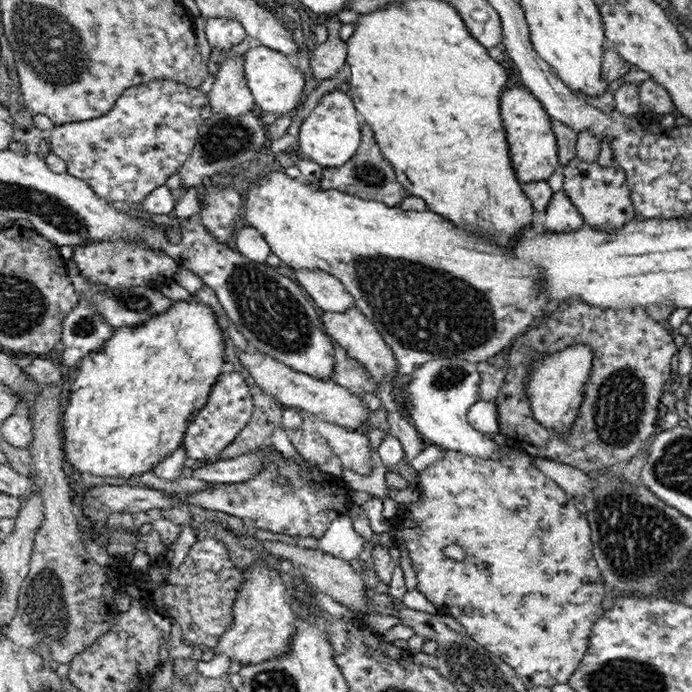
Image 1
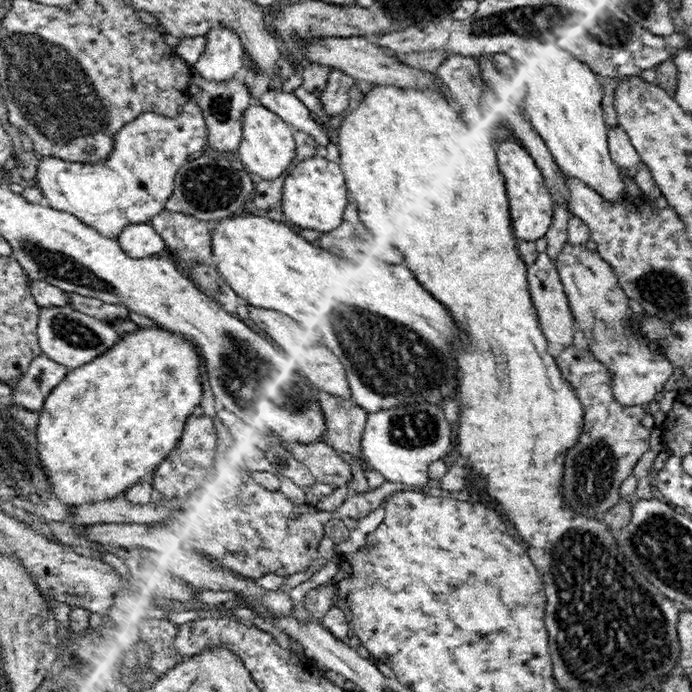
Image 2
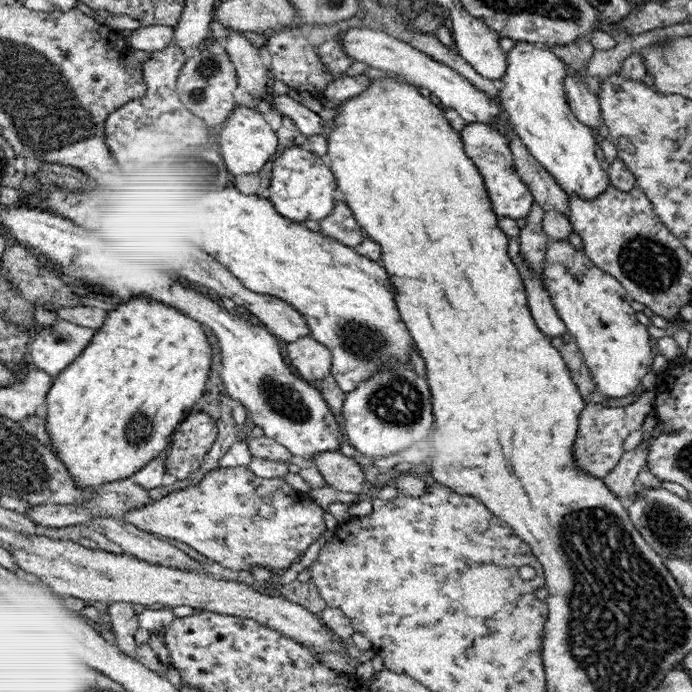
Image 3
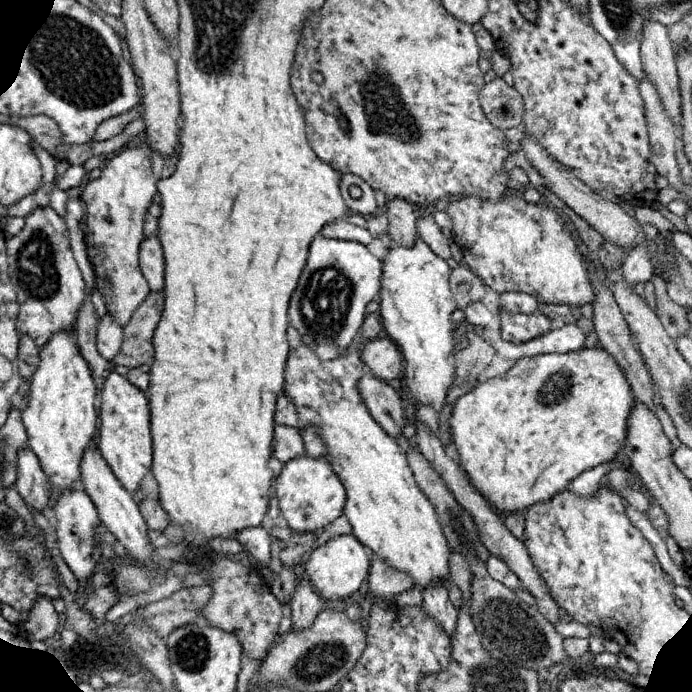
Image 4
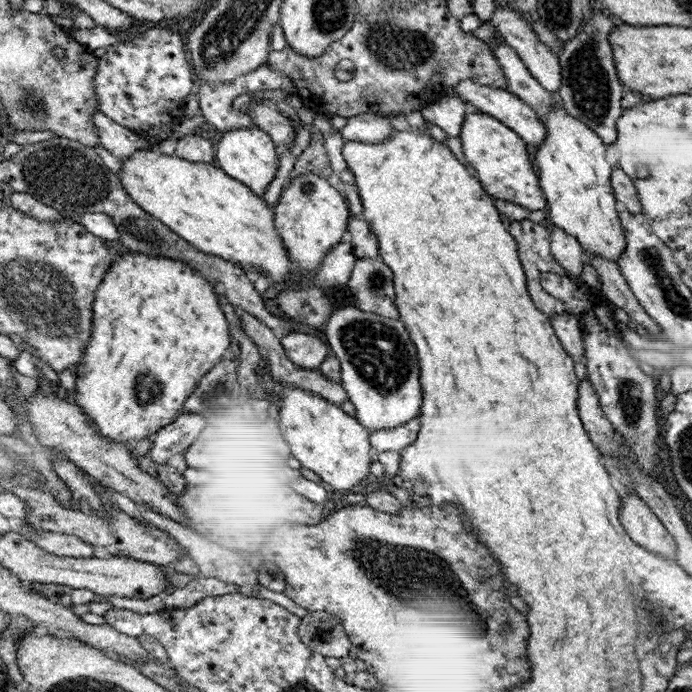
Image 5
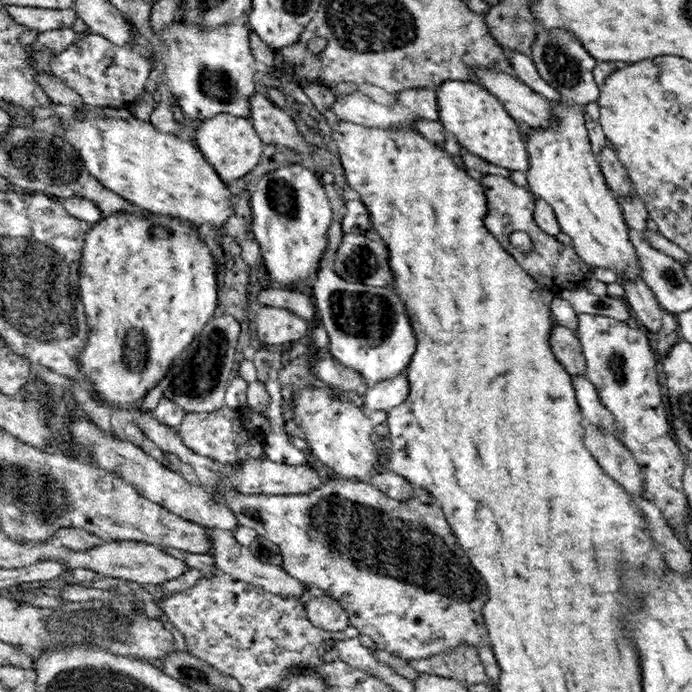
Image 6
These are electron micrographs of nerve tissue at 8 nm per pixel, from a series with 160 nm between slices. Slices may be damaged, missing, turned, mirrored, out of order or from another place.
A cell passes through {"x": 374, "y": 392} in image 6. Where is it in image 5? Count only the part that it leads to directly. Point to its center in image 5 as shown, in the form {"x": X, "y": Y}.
{"x": 384, "y": 440}

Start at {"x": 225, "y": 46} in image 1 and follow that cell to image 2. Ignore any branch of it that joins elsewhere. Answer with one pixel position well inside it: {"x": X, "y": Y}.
{"x": 225, "y": 56}

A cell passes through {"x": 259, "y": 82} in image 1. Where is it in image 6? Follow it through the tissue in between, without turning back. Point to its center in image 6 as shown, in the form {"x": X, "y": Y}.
{"x": 232, "y": 145}

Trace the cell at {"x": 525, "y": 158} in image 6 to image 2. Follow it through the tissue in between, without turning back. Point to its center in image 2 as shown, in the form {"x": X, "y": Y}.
{"x": 534, "y": 210}

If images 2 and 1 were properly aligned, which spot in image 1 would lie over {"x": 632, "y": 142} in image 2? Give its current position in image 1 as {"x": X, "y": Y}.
{"x": 635, "y": 69}

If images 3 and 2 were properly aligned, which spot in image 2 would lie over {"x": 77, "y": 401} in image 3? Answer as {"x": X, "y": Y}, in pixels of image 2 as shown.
{"x": 80, "y": 401}

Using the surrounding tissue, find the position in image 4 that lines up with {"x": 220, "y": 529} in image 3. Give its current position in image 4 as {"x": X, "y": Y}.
{"x": 545, "y": 247}

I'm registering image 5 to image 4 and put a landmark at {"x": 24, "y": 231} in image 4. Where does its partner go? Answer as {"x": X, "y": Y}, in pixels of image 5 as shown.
{"x": 684, "y": 291}

